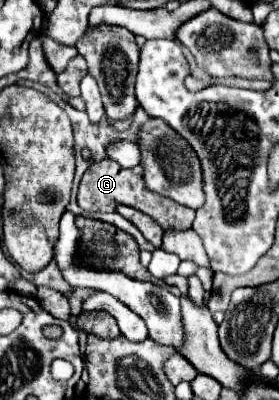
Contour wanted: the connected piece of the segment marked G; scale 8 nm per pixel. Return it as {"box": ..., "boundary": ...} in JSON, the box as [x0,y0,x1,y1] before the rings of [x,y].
{"box":[78,157,194,229],"boundary":[[[108,157],[92,163],[88,167],[88,171],[84,173],[84,177],[80,181],[80,189],[78,189],[78,205],[84,211],[104,211],[104,213],[116,211],[118,205],[128,205],[128,207],[134,207],[134,209],[150,215],[154,221],[158,221],[162,225],[162,229],[168,229],[168,227],[186,229],[194,221],[194,209],[174,203],[172,199],[166,199],[164,195],[158,195],[158,193],[146,189],[144,169],[140,165],[136,165],[132,169],[122,169],[116,161],[112,161]]]}

